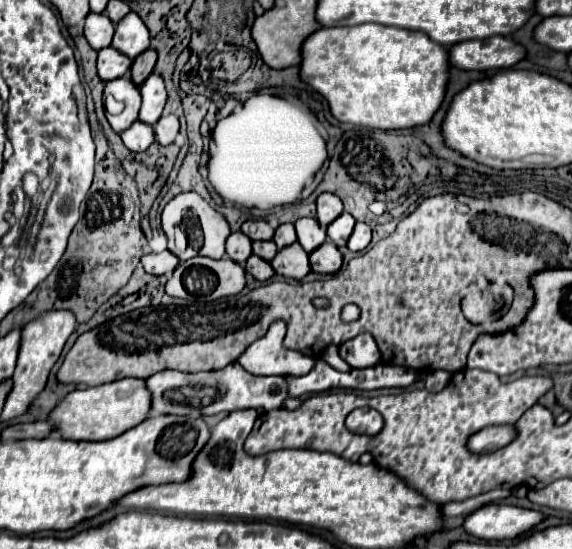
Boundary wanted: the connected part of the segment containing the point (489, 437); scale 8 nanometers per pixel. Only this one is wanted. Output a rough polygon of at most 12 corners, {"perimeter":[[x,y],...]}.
{"perimeter":[[489,426],[469,438],[473,454],[493,452],[511,442],[513,426]]}

